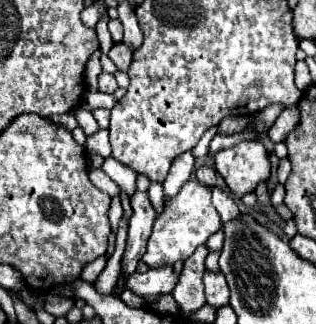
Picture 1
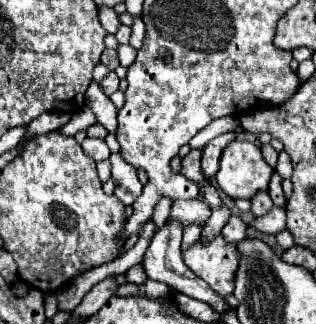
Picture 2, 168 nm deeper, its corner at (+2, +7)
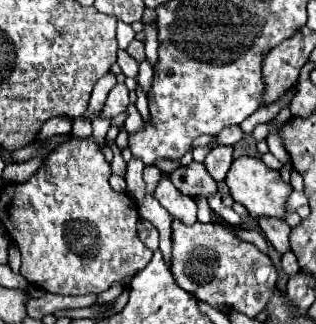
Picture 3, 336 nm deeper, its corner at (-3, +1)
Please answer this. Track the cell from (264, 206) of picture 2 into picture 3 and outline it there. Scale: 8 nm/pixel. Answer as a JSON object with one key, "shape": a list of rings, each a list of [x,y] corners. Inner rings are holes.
{"shape":[[[259,218],[257,220],[259,228],[263,230],[265,238],[273,244],[277,252],[287,252],[289,250],[289,232],[291,228],[285,224],[285,220],[279,218]]]}

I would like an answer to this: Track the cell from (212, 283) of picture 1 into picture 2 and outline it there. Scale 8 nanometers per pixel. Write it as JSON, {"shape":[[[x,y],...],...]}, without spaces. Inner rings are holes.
{"shape":[[[218,234],[208,242],[194,242],[182,256],[186,266],[216,288],[220,296],[230,296],[234,292],[234,276],[240,260],[236,246],[238,242],[226,242],[222,234]]]}

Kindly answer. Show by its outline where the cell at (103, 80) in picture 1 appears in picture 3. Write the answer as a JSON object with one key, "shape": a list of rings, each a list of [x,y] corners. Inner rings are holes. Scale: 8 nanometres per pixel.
{"shape":[[[115,84],[107,96],[107,102],[103,104],[103,108],[99,110],[99,114],[95,118],[115,118],[121,112],[125,112],[129,104],[129,90],[125,84]]]}

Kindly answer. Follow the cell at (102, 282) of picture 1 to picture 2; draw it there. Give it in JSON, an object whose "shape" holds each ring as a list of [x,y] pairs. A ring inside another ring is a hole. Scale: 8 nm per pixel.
{"shape":[[[112,154],[110,156],[112,162],[112,178],[116,180],[116,190],[114,194],[126,204],[134,204],[134,200],[140,196],[142,192],[142,184],[136,176],[136,168],[132,164],[128,164],[120,154]]]}

